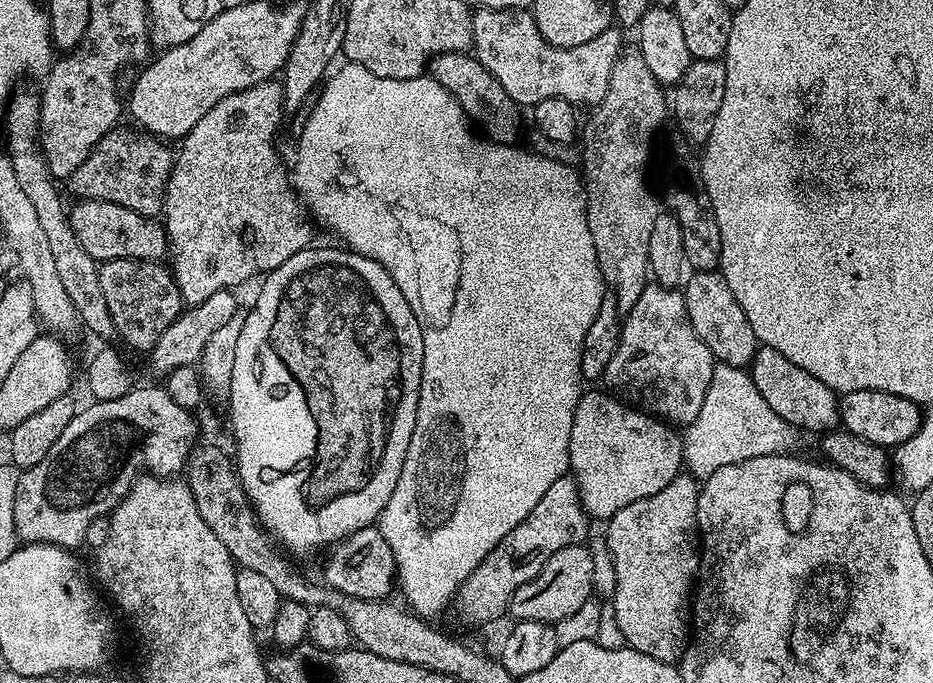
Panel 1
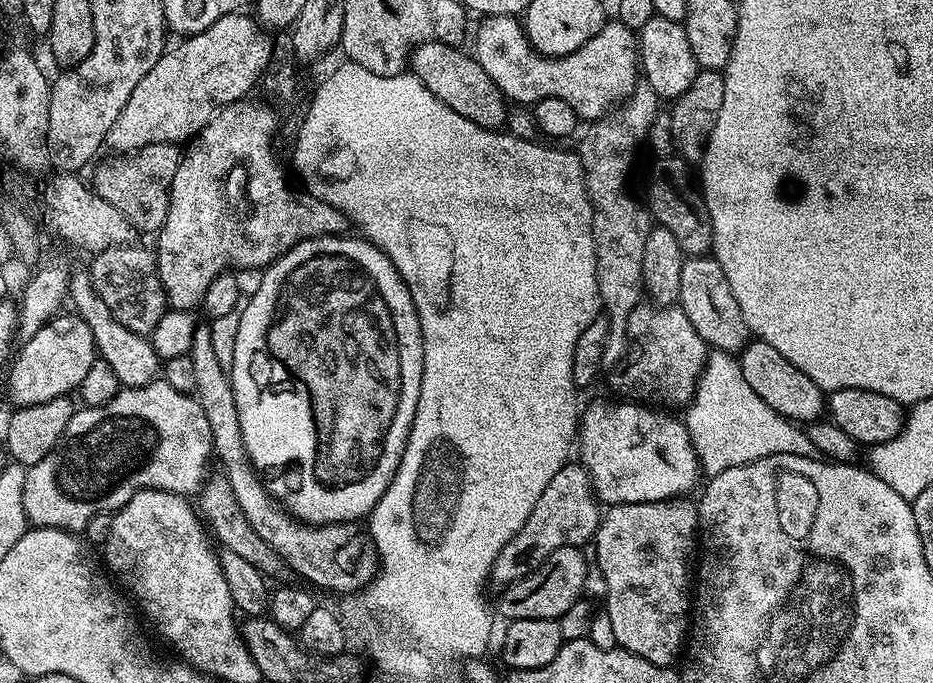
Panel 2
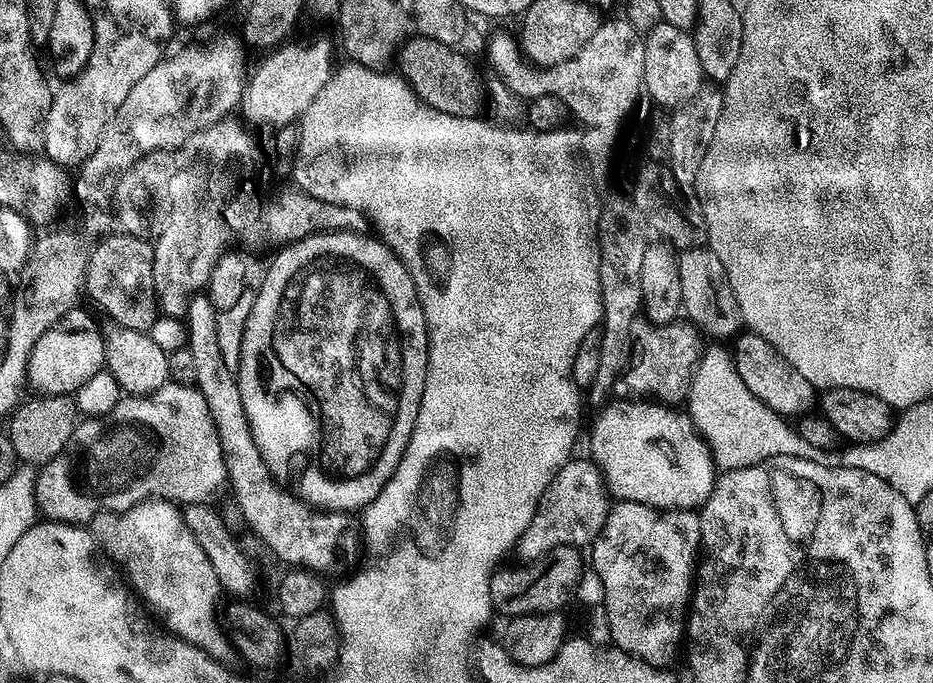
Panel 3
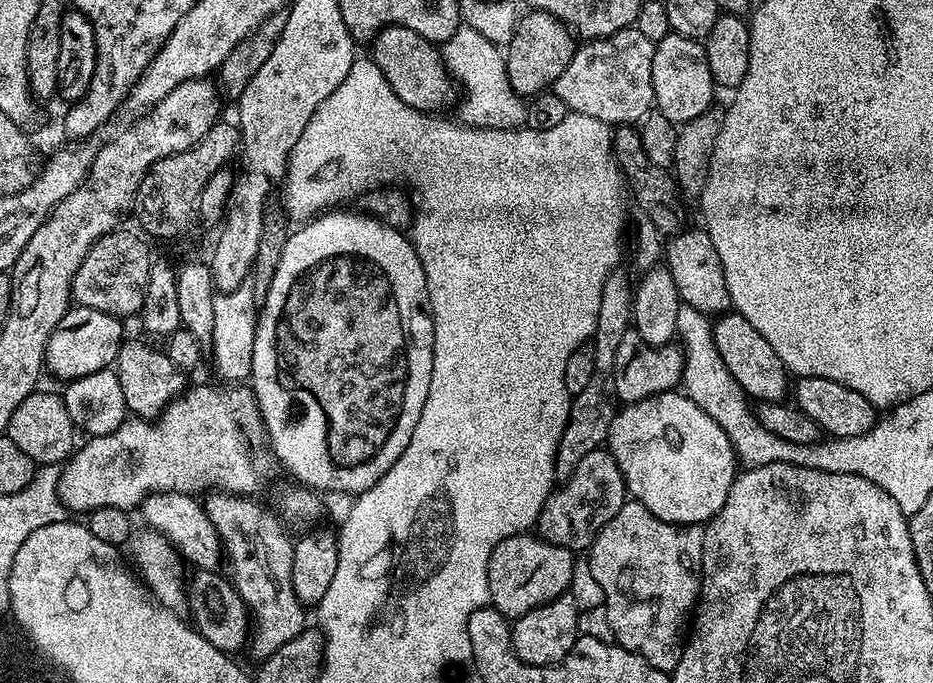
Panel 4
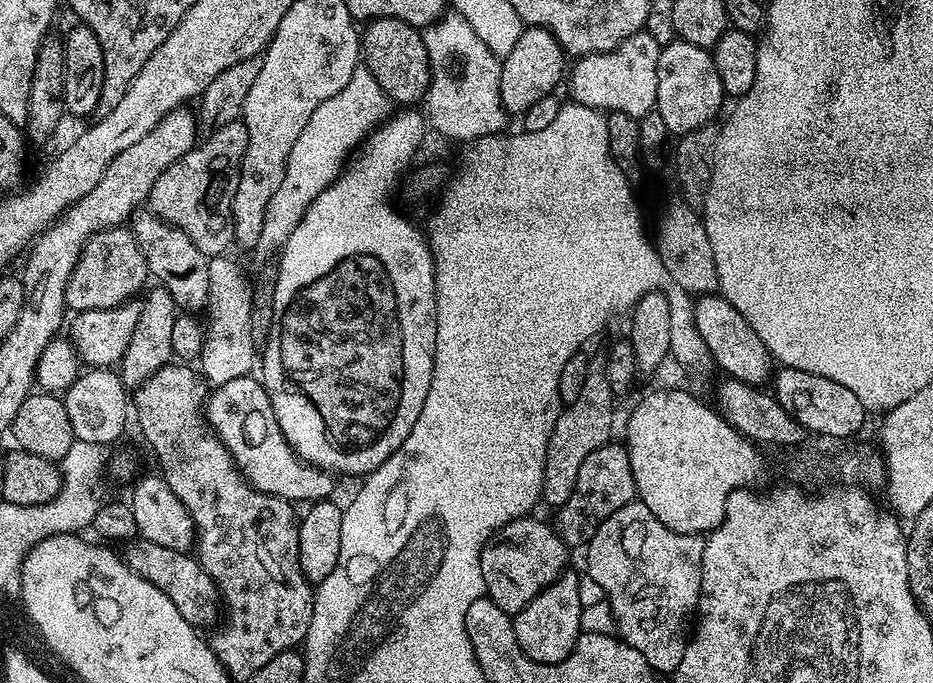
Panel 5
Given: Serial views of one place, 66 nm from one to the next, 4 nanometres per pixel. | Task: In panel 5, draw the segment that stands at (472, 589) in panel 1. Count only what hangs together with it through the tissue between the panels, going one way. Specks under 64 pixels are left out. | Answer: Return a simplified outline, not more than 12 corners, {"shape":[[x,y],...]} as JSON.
{"shape":[[606,443],[555,509],[563,544],[588,545],[637,499],[628,449]]}

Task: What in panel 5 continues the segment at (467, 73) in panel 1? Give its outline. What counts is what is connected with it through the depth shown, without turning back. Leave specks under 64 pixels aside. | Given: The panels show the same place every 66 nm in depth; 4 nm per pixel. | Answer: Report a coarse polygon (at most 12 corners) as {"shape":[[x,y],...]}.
{"shape":[[389,16],[362,32],[363,67],[389,101],[419,105],[431,66],[421,29]]}

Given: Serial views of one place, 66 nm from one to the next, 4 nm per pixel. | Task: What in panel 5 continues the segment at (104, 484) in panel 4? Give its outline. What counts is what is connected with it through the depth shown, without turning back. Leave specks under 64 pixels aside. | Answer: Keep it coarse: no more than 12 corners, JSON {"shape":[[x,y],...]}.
{"shape":[[249,374],[209,395],[206,419],[244,479],[289,502],[329,499],[333,473],[286,442]]}

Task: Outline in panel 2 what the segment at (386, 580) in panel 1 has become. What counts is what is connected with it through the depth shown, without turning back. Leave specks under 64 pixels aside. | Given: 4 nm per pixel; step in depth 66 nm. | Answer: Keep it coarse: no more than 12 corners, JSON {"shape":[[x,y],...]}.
{"shape":[[209,325],[190,353],[215,459],[255,534],[301,581],[359,592],[381,557],[348,522],[305,524],[248,457]]}

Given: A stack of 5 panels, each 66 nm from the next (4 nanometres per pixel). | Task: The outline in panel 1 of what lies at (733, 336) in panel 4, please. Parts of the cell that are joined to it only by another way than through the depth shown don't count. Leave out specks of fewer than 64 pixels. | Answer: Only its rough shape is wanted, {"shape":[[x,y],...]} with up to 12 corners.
{"shape":[[757,347],[750,371],[770,410],[823,434],[838,393],[786,354]]}

